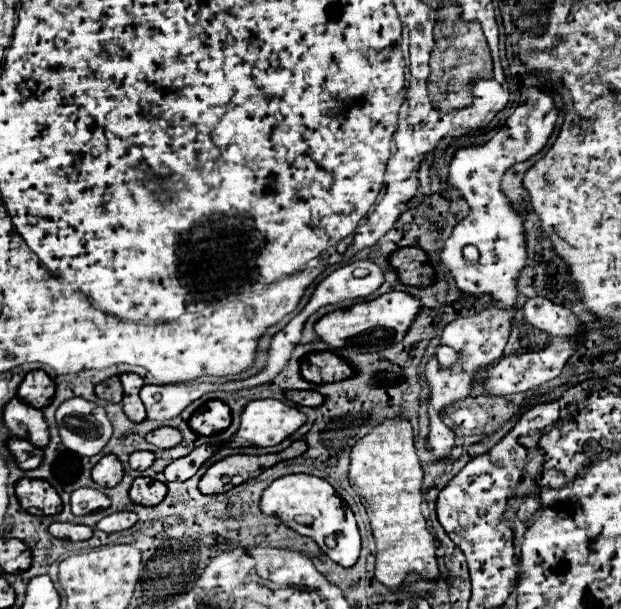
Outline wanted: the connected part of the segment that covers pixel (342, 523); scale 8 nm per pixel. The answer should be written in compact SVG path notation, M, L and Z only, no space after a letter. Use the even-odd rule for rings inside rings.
M310 474L282 476L264 490L262 500L260 500L260 510L268 516L278 516L286 526L290 526L298 534L304 534L304 536L316 540L316 544L336 564L340 564L344 568L350 568L356 564L356 560L360 556L360 532L358 532L354 514L348 506L344 506L344 502L336 496L336 490L324 478L310 476ZM330 534L334 534L338 538L336 548L328 548L324 542L324 538Z

